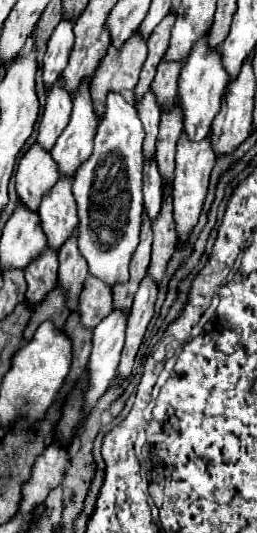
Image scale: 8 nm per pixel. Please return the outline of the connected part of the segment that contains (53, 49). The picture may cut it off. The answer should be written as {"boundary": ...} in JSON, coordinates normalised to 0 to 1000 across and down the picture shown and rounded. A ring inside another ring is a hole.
{"boundary":[[[253,30],[191,75],[191,86],[167,109],[167,158],[183,165],[222,154],[222,146],[261,124],[261,109],[268,109],[268,98],[284,90],[284,71],[292,71],[284,49],[292,49],[292,38]]]}

